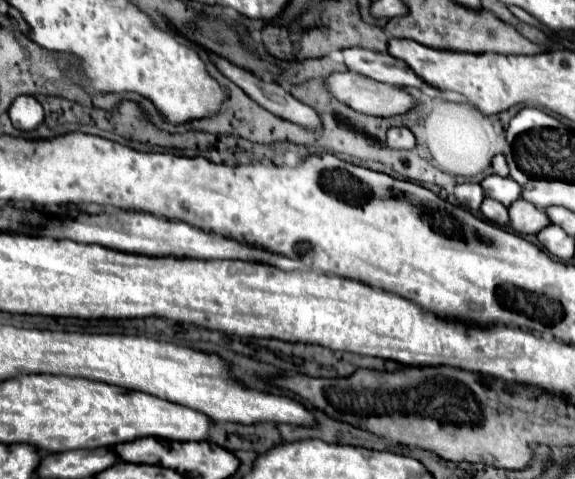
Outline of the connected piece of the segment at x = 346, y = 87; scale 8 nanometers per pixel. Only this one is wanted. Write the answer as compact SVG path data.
M355 72L331 74L327 78L327 88L337 100L369 116L399 116L415 108L415 100L405 90Z

